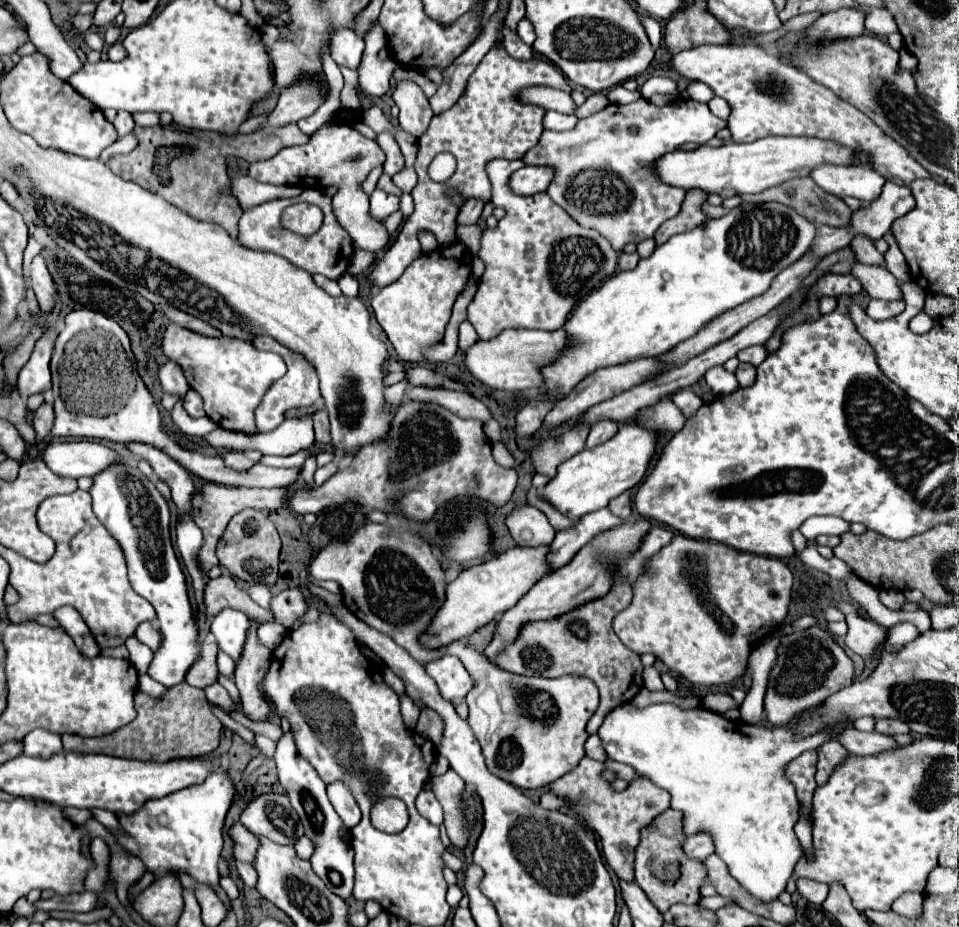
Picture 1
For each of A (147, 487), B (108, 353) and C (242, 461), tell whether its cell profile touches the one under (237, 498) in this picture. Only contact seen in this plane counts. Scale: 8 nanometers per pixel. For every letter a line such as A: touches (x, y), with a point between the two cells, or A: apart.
A: apart
B: touches (246, 486)
C: apart

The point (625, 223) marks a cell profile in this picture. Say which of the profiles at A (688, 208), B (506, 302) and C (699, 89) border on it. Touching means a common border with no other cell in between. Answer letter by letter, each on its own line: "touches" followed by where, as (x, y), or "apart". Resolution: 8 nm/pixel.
A: touches (672, 216)
B: touches (580, 224)
C: touches (698, 100)

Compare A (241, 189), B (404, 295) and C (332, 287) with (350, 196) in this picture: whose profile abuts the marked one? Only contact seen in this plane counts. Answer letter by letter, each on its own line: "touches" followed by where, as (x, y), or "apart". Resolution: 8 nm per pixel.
A: touches (273, 184)
B: apart
C: apart

